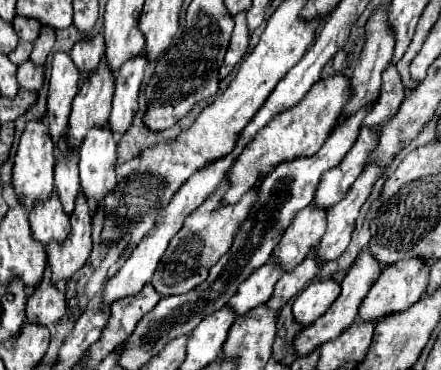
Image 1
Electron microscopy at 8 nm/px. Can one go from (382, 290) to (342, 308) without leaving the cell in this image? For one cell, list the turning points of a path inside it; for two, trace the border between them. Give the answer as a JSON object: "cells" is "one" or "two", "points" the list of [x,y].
{"cells":"two","points":[[360,320],[359,307],[361,307],[363,299],[369,294],[374,282],[377,281],[379,275],[383,272],[384,266]]}

